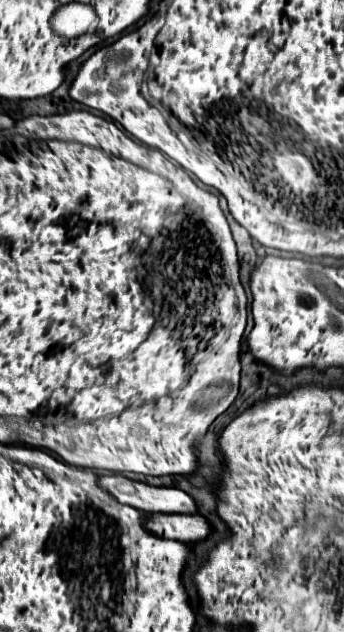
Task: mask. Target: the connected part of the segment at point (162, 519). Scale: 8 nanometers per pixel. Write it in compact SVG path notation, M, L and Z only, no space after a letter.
M147 514L145 528L171 540L199 542L213 534L213 526L201 514Z

